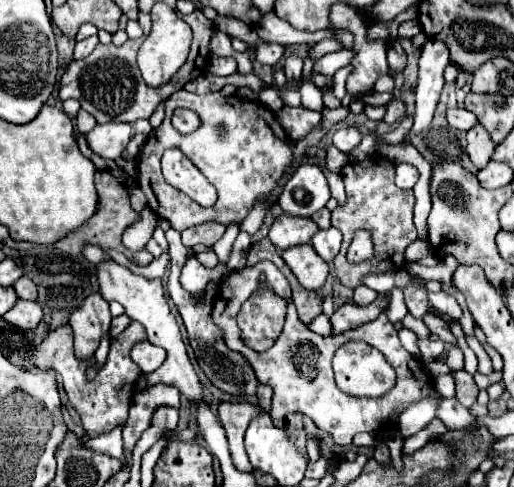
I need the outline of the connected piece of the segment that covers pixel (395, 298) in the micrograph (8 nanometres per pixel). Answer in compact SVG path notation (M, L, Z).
M393 288L390 293L391 301L387 311L387 317L393 324L395 324L405 317L408 313L408 309L406 307L403 291L401 289Z

